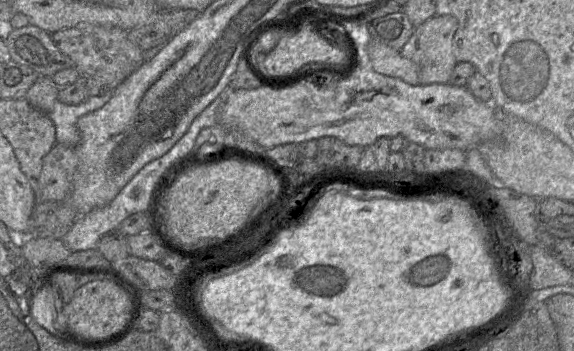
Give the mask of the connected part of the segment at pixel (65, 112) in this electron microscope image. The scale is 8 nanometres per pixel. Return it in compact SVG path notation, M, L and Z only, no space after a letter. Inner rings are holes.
M111 92L105 93L99 97L88 97L84 102L78 105L68 105L56 100L52 111L47 113L56 130L56 143L69 147L76 147L80 141L80 133L77 129L77 121L80 117L103 107L111 99Z

